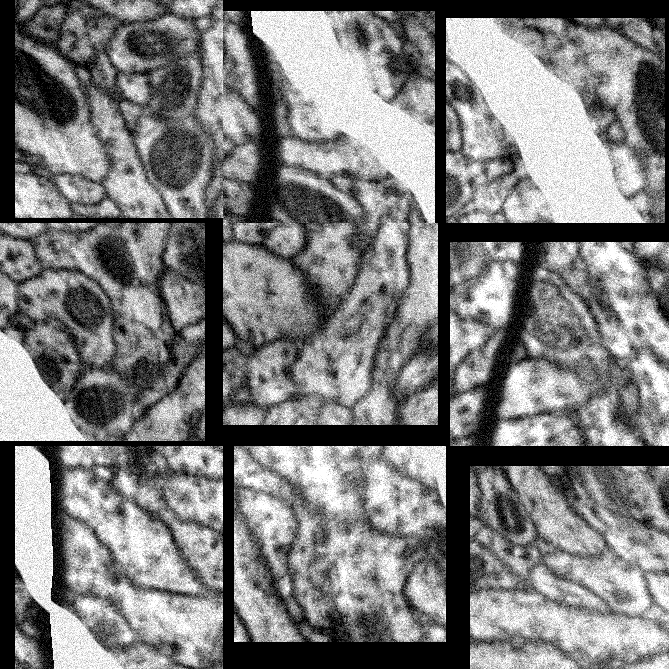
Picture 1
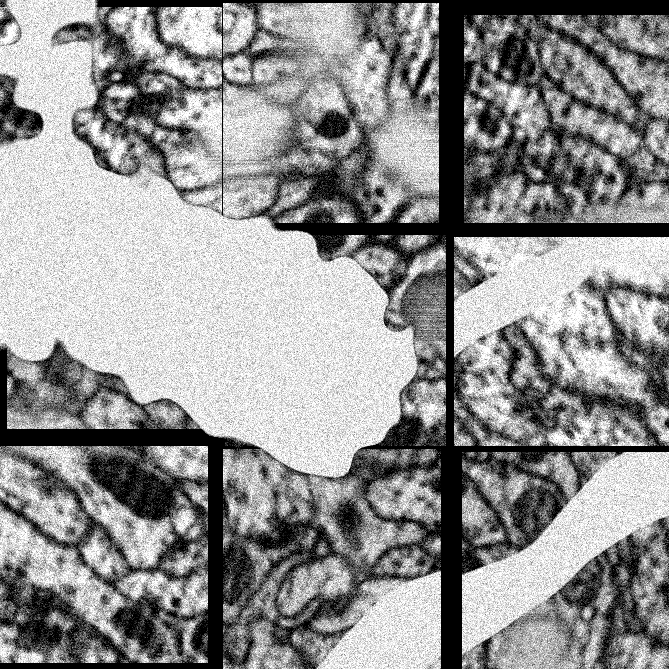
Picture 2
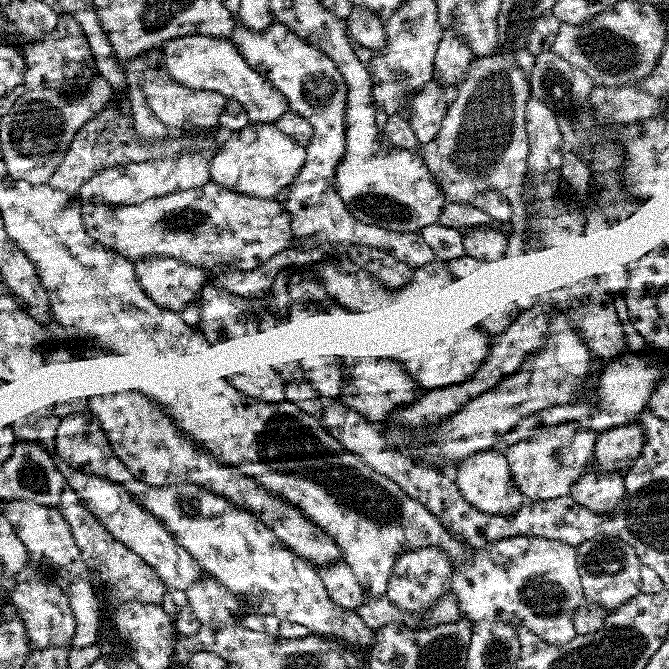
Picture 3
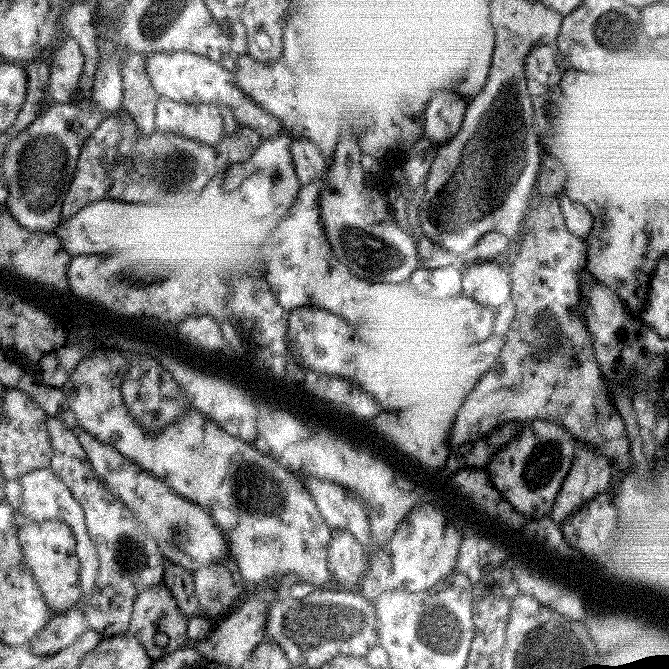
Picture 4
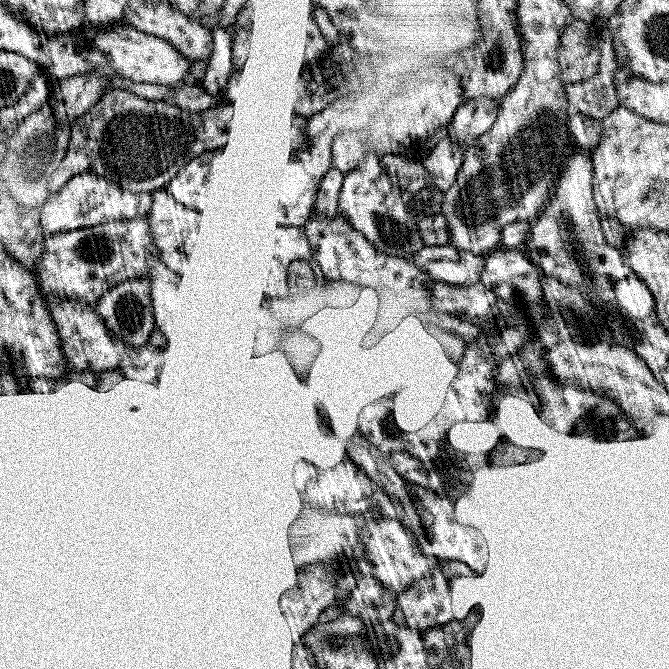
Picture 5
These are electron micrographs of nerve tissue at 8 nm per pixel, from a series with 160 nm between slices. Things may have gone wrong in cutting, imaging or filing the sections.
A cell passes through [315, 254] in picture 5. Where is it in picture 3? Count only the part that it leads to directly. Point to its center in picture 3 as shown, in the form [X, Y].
[312, 87]

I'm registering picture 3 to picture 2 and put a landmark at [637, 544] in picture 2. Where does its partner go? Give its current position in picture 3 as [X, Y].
[380, 59]

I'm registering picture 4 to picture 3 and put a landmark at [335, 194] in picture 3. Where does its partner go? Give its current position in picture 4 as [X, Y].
[330, 237]

